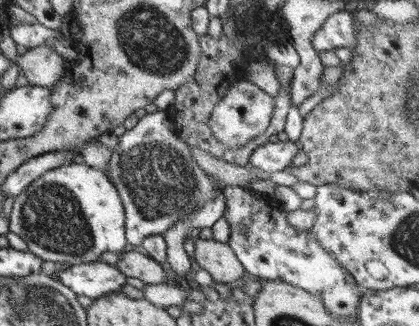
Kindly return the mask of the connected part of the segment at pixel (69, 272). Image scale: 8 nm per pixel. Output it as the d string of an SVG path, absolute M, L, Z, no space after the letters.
M88 262L71 265L53 277L76 295L99 298L103 294L117 293L126 285L126 277L115 266L105 262Z

